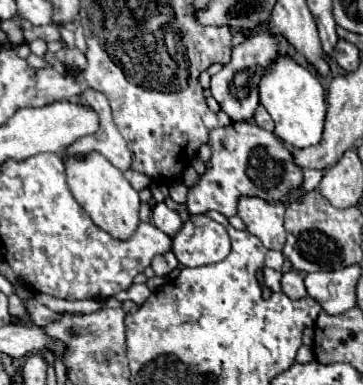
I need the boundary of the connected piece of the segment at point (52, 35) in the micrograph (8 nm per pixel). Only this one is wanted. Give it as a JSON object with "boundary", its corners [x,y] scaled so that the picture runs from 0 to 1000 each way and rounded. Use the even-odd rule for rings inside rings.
{"boundary":[[[116,65],[116,70],[83,70],[83,75],[61,75],[66,101],[83,112],[94,101],[121,101],[121,106],[160,106],[165,101],[165,81],[154,65]]]}

